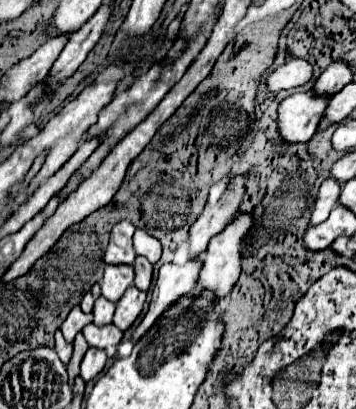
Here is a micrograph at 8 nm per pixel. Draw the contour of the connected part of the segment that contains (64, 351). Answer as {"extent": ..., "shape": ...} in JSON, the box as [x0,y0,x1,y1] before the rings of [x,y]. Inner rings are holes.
{"extent":[54,331,72,363],"shape":[[[60,331],[54,335],[54,339],[56,339],[56,347],[54,347],[54,349],[56,349],[58,357],[60,357],[64,363],[68,363],[68,361],[70,361],[70,355],[72,355],[72,343],[64,341],[64,337],[62,337]]]}

